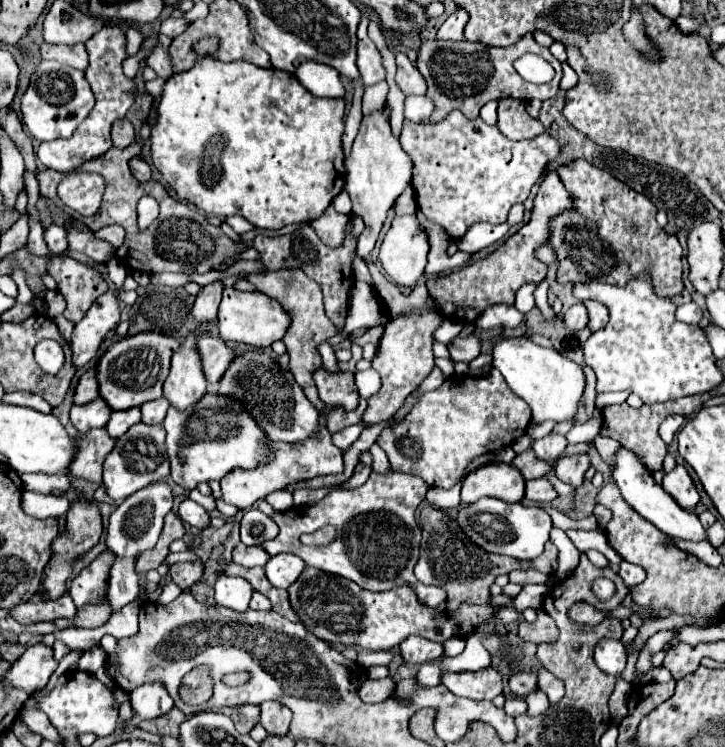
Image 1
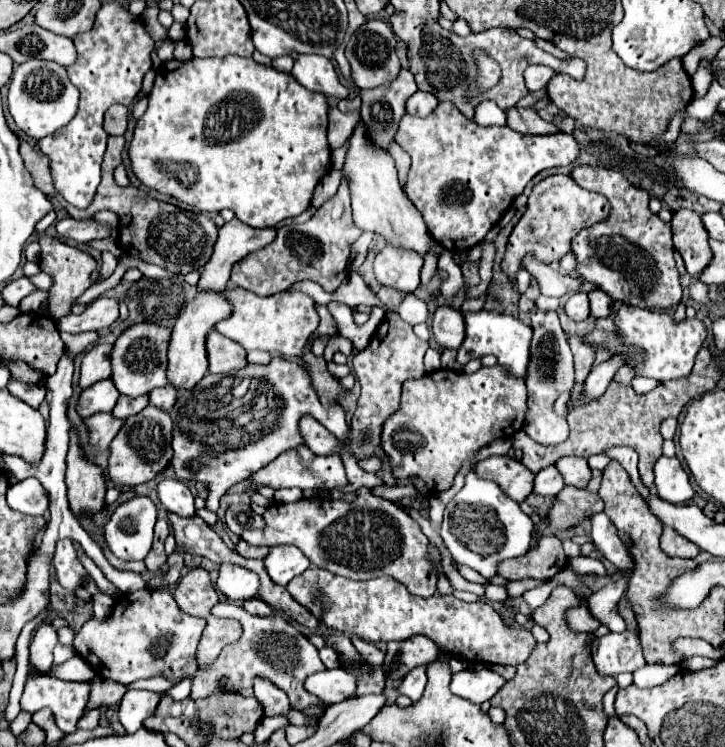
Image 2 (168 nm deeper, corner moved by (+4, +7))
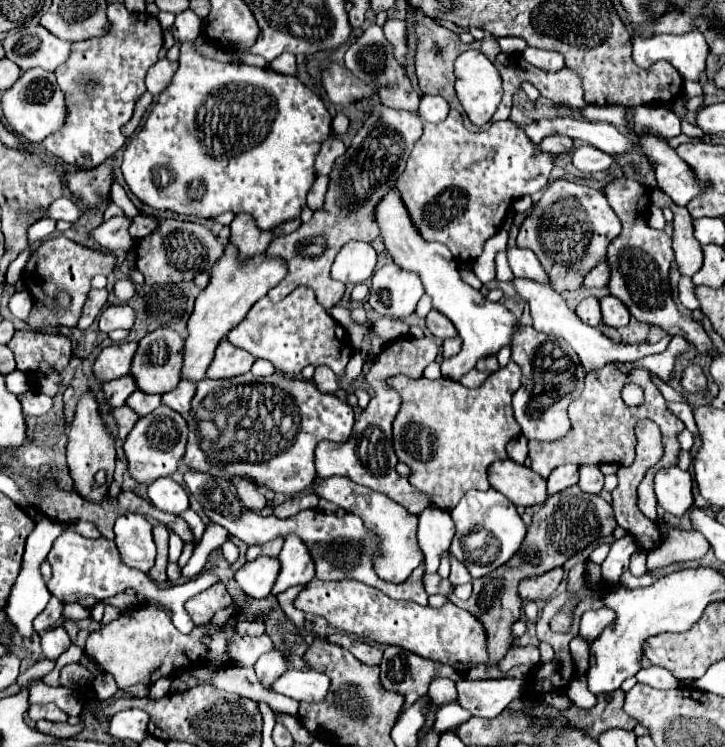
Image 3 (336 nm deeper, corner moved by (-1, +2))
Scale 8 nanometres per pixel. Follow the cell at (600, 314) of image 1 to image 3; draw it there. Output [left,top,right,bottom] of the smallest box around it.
[600,295,630,327]

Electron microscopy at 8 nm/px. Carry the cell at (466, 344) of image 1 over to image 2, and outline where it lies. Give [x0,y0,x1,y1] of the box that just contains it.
[431,306,465,350]

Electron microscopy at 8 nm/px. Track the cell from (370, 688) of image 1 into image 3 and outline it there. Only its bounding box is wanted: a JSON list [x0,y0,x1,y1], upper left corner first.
[272,671,330,703]

